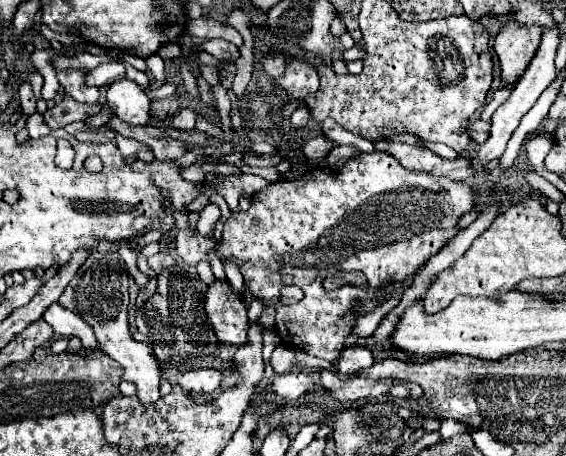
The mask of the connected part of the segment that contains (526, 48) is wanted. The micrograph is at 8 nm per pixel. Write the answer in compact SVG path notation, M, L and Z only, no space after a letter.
M509 21L505 29L495 37L495 53L501 63L501 83L503 87L513 85L521 79L521 73L529 67L537 47L541 43L541 29L531 25L519 25L517 21Z

